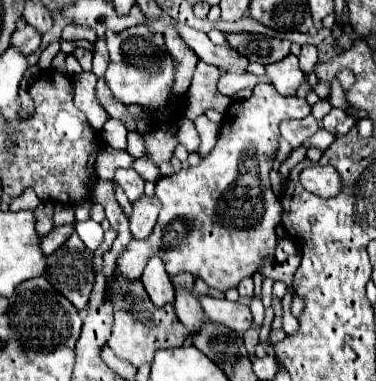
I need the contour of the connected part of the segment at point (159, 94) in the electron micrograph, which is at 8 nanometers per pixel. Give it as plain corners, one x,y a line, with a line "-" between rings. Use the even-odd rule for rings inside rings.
137,24
123,32
107,32
105,36
111,62
105,72
105,80
123,104
135,104
145,108
163,108
171,96
171,88
175,84
175,64
173,58
167,56
163,34
151,32
149,26

